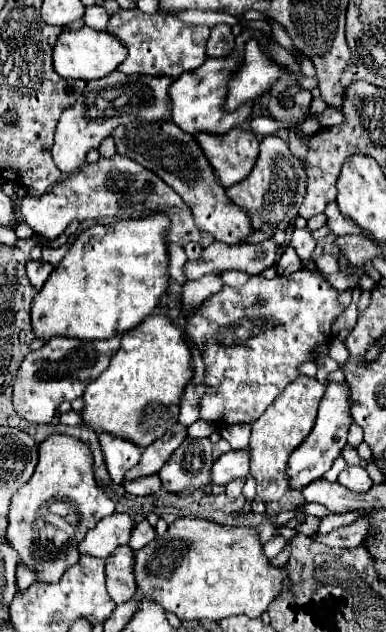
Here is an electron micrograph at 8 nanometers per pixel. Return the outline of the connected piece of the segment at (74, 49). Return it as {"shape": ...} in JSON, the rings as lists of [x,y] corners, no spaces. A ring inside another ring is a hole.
{"shape":[[[84,25],[78,31],[64,29],[64,33],[58,37],[54,47],[54,69],[60,77],[66,77],[66,79],[92,81],[116,71],[118,65],[126,59],[126,55],[128,55],[126,47],[114,35],[106,31],[94,31]]]}

